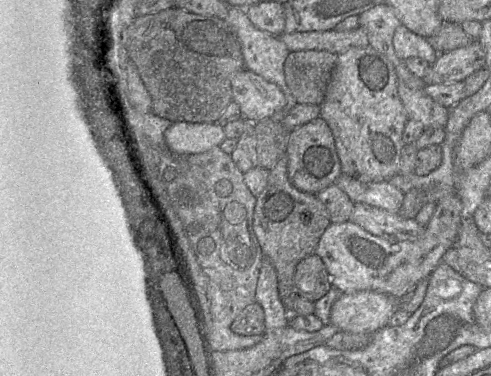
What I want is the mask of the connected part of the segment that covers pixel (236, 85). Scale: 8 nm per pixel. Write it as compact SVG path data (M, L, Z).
M246 68L232 77L231 88L232 99L248 122L276 118L285 108L286 98L282 90Z

